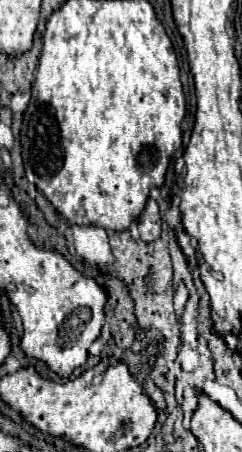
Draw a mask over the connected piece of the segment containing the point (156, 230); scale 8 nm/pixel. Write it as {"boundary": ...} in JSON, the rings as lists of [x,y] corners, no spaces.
{"boundary":[[[148,199],[144,211],[140,213],[138,217],[138,231],[140,231],[140,237],[142,241],[150,243],[150,241],[156,241],[160,237],[160,225],[162,225],[162,219],[160,219],[160,211],[158,211],[158,205],[154,199]]]}

